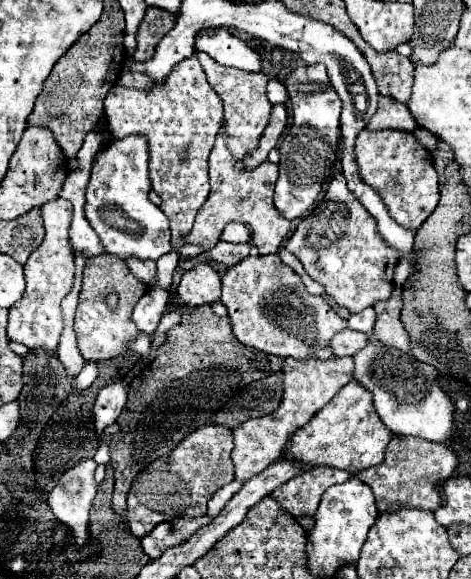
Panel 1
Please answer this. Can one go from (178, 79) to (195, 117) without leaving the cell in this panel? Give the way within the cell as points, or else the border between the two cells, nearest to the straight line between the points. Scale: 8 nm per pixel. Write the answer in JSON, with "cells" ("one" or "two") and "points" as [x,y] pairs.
{"cells":"one","points":[[178,97],[197,111]]}

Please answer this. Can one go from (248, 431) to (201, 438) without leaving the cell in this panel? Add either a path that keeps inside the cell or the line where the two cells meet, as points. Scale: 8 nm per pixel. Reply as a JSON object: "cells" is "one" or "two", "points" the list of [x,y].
{"cells":"two","points":[[233,430],[234,448],[231,454],[231,458],[235,469],[235,480]]}

